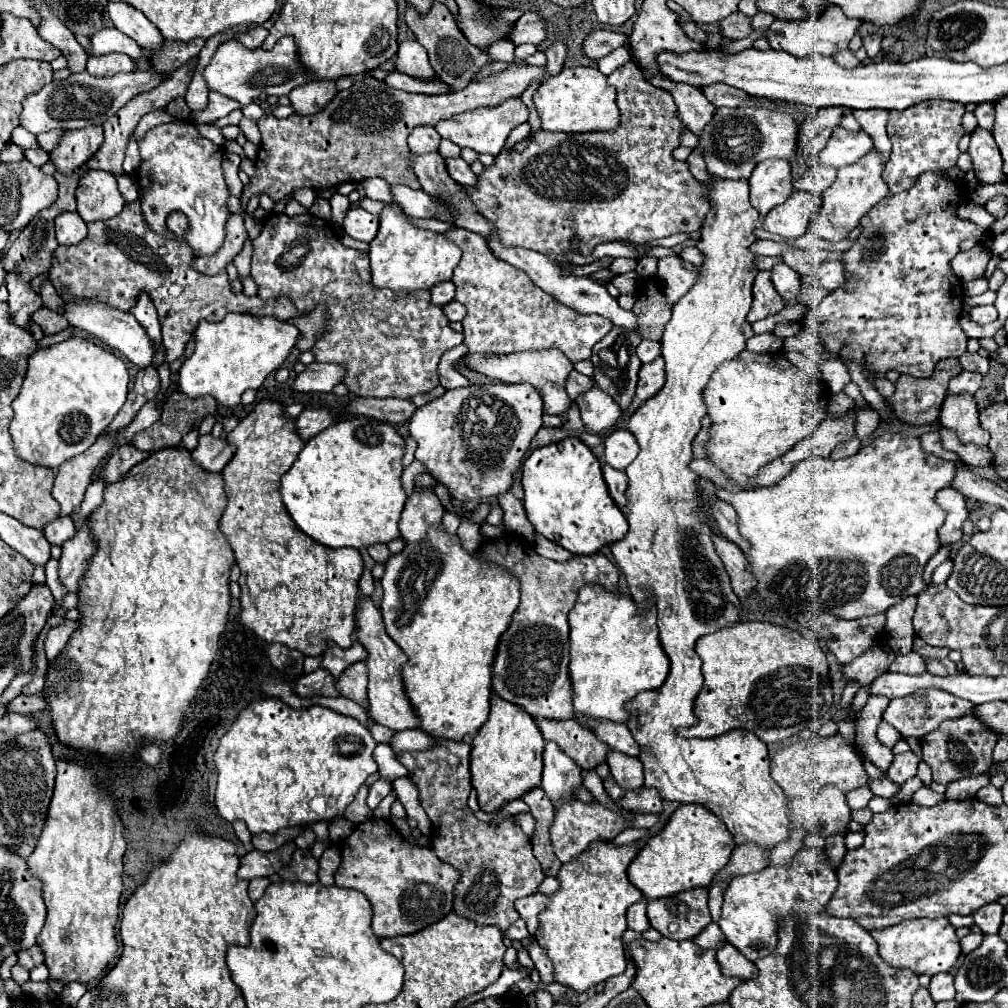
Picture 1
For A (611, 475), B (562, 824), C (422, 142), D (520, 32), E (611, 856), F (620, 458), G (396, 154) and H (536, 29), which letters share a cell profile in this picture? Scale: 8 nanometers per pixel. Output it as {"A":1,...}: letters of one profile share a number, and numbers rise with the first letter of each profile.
{"A":1,"B":2,"C":3,"D":4,"E":5,"F":6,"G":7,"H":4}

